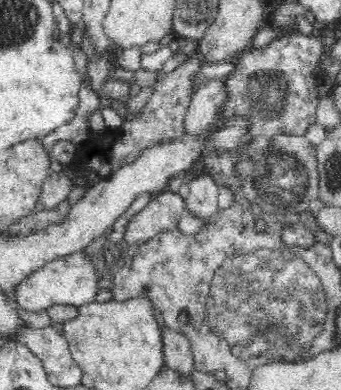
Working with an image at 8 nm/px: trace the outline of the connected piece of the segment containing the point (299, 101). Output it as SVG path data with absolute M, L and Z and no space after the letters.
M292 32L278 33L272 43L260 51L248 50L237 56L235 61L239 68L226 79L229 87L229 100L220 109L217 120L221 120L224 116L230 117L234 113L247 113L255 115L253 131L250 134L264 134L269 137L281 132L297 136L304 135L309 125L315 123L317 86L312 74L323 63L324 52L321 38L320 34L315 33L312 36Z

